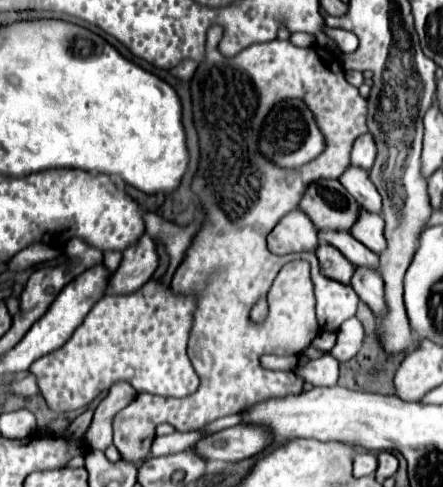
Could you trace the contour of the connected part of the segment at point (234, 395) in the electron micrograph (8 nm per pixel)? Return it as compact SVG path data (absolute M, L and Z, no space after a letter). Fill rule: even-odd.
M220 27L208 29L206 39L206 57L198 65L192 81L190 81L190 93L192 93L192 115L196 121L198 137L200 137L200 163L198 171L190 183L192 193L198 197L200 205L208 209L208 225L200 229L196 239L192 239L192 245L188 247L188 253L184 255L184 261L178 265L174 277L172 277L172 289L176 293L198 293L198 307L194 313L194 325L190 333L188 343L188 355L194 365L194 371L200 377L200 387L196 393L192 393L182 399L170 399L149 393L140 393L136 399L124 407L114 417L114 445L118 447L120 455L128 463L140 463L150 455L150 445L154 441L154 429L160 423L170 423L176 427L176 431L194 431L202 425L212 423L214 419L220 419L224 415L240 413L240 409L254 405L258 401L270 399L270 397L284 397L300 393L304 387L304 379L296 373L286 371L268 371L262 369L258 359L264 353L284 353L288 355L288 347L278 347L276 339L266 339L260 335L260 325L252 323L250 309L256 303L258 297L264 297L276 279L276 273L284 267L284 263L294 259L304 259L310 263L310 277L314 283L314 295L316 295L316 307L318 307L318 325L322 331L338 331L338 327L354 317L358 307L358 295L350 285L332 281L324 277L318 269L318 261L314 253L294 253L294 255L274 255L266 247L266 233L272 231L272 227L292 209L298 209L298 203L304 195L304 189L308 183L318 179L338 179L346 167L350 165L350 149L358 135L364 135L366 129L366 99L360 97L358 89L348 85L344 79L344 69L341 63L326 49L318 45L310 45L310 35L306 33L294 33L290 35L290 41L268 41L268 43L254 43L240 51L236 57L224 57L218 51L218 43L222 39ZM284 99L302 99L314 113L316 125L320 125L320 133L324 133L324 153L316 157L316 161L308 161L308 165L302 165L300 169L280 169L272 165L260 149L256 149L256 141L260 141L260 125L264 125L264 117L268 117L270 109L284 101Z

